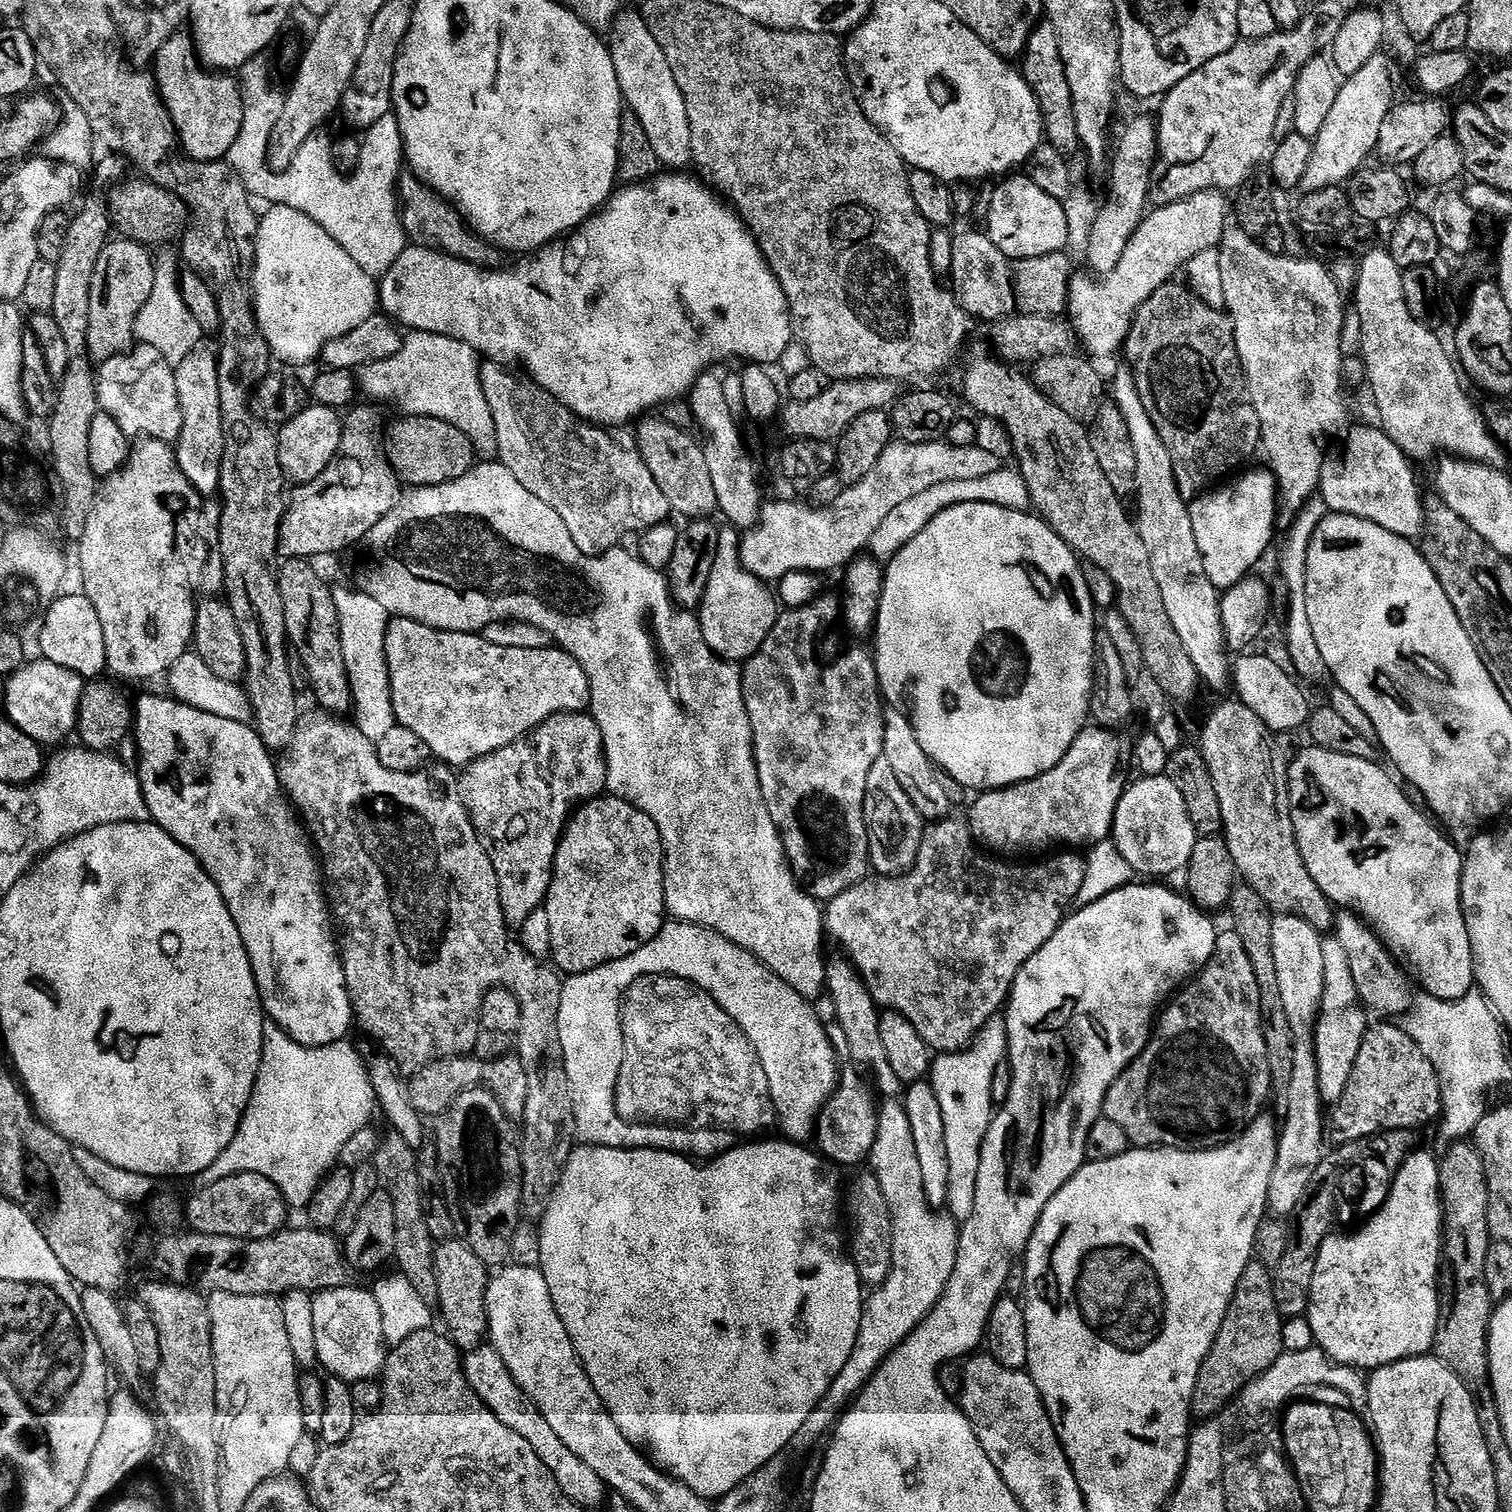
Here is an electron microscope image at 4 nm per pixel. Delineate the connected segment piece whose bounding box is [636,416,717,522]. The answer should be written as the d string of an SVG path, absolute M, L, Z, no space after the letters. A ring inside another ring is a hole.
M654 416L641 419L639 424L636 451L646 464L647 470L654 477L658 490L662 491L662 496L666 498L669 509L675 515L677 513L680 516L686 516L686 520L690 522L711 517L710 514L715 511L717 505L714 488L712 488L712 482L710 482L710 474L707 473L707 468L702 461L699 445L696 442L694 444L693 440L686 433L674 425L662 420L656 420Z

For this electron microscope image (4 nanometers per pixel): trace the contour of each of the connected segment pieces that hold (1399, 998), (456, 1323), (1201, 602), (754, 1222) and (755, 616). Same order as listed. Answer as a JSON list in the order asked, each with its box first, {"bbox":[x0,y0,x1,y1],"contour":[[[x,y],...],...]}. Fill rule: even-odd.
[{"bbox":[1334,914,1408,1016],"contour":[[[1344,914],[1344,917],[1337,919],[1334,924],[1335,931],[1340,931],[1339,939],[1343,941],[1346,954],[1349,955],[1349,970],[1354,976],[1354,985],[1357,986],[1357,994],[1365,1009],[1373,1008],[1376,1012],[1389,1012],[1396,1016],[1404,1007],[1407,1009],[1408,996],[1400,992],[1400,972],[1402,968],[1394,959],[1391,952],[1384,947],[1384,941],[1367,927],[1365,921],[1352,914]],[[1356,944],[1361,944],[1368,953],[1356,948]]]},{"bbox":[435,1240,490,1352],"contour":[[[458,1240],[436,1248],[435,1270],[438,1278],[437,1305],[442,1312],[448,1338],[462,1352],[480,1348],[489,1333],[485,1306],[490,1281],[487,1265],[468,1248],[467,1243]]]},{"bbox":[1129,424,1232,690],"contour":[[[1132,424],[1129,436],[1137,462],[1134,525],[1145,543],[1162,604],[1186,654],[1195,666],[1197,677],[1214,690],[1224,690],[1232,682],[1232,662],[1221,624],[1220,594],[1205,576],[1204,559],[1198,553],[1194,541],[1187,503],[1181,498],[1176,485],[1174,463],[1170,460],[1157,425],[1148,428],[1148,424]]]},{"bbox":[538,1142,866,1502],"contour":[[[783,1142],[778,1148],[752,1148],[752,1152],[736,1152],[736,1156],[728,1156],[728,1160],[720,1160],[720,1164],[716,1164],[716,1168],[704,1168],[704,1172],[696,1172],[696,1168],[688,1168],[688,1164],[684,1164],[684,1154],[655,1150],[653,1147],[607,1148],[585,1143],[583,1146],[572,1148],[567,1160],[562,1165],[560,1179],[543,1209],[545,1212],[544,1221],[540,1224],[540,1262],[538,1262],[538,1268],[544,1273],[546,1286],[549,1287],[557,1314],[559,1314],[561,1322],[565,1324],[565,1330],[567,1330],[573,1346],[579,1353],[580,1363],[589,1376],[597,1397],[603,1404],[603,1409],[629,1443],[637,1450],[643,1450],[647,1453],[652,1464],[660,1472],[667,1474],[677,1483],[684,1484],[694,1494],[709,1502],[719,1502],[726,1494],[730,1494],[730,1490],[734,1490],[734,1486],[738,1486],[746,1478],[750,1478],[762,1466],[769,1464],[771,1460],[777,1459],[783,1453],[780,1451],[791,1445],[794,1434],[798,1434],[798,1430],[802,1430],[806,1418],[810,1418],[810,1414],[818,1406],[818,1402],[822,1402],[822,1398],[826,1394],[826,1390],[830,1390],[834,1378],[838,1378],[838,1374],[842,1374],[842,1366],[846,1366],[846,1362],[850,1362],[850,1354],[854,1354],[854,1346],[858,1342],[858,1330],[866,1303],[866,1288],[855,1264],[846,1251],[845,1237],[843,1235],[840,1237],[836,1233],[836,1188],[832,1185],[830,1177],[820,1173],[821,1157],[816,1152],[817,1157],[812,1152],[794,1150],[793,1148],[795,1147],[788,1142]]]},{"bbox":[698,529,779,663],"contour":[[[721,529],[717,536],[714,560],[707,579],[698,619],[703,640],[713,653],[728,663],[745,663],[762,646],[779,616],[775,597],[767,592],[765,583],[749,572],[740,559],[740,542],[730,531]]]}]

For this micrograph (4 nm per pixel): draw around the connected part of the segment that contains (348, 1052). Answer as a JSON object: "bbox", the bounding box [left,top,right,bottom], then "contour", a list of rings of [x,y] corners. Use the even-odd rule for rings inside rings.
{"bbox":[207,1027,378,1212],"contour":[[[265,1027],[262,1062],[256,1075],[256,1090],[244,1112],[240,1129],[234,1134],[230,1146],[226,1146],[223,1154],[208,1169],[207,1179],[213,1182],[243,1172],[264,1175],[266,1180],[274,1182],[282,1192],[289,1207],[300,1212],[305,1211],[317,1186],[335,1165],[347,1142],[350,1142],[350,1138],[358,1130],[371,1125],[371,1118],[378,1110],[377,1087],[372,1084],[363,1060],[349,1042],[343,1039],[326,1047],[304,1048],[289,1039],[281,1028]]]}

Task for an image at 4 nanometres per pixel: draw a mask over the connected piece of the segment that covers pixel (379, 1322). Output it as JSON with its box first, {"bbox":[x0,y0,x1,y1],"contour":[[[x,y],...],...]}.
{"bbox":[312,1287,386,1382],"contour":[[[348,1287],[326,1289],[312,1296],[316,1358],[329,1377],[349,1382],[374,1380],[383,1373],[386,1359],[382,1311],[368,1288]]]}

